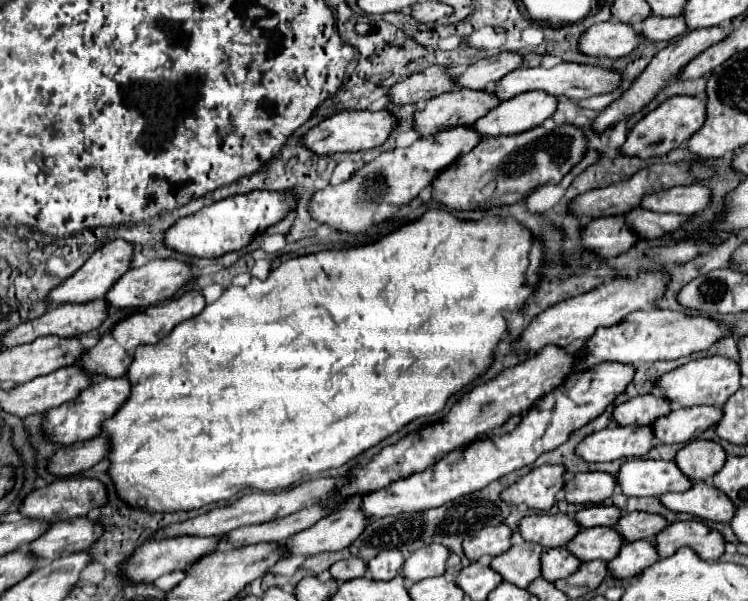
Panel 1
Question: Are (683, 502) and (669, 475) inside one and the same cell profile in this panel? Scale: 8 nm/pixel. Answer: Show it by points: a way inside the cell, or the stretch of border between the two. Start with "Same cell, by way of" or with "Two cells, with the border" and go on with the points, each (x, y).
Two cells, with the border (658, 497), (670, 492), (685, 492), (686, 490), (688, 490), (688, 488), (692, 487), (693, 481)

